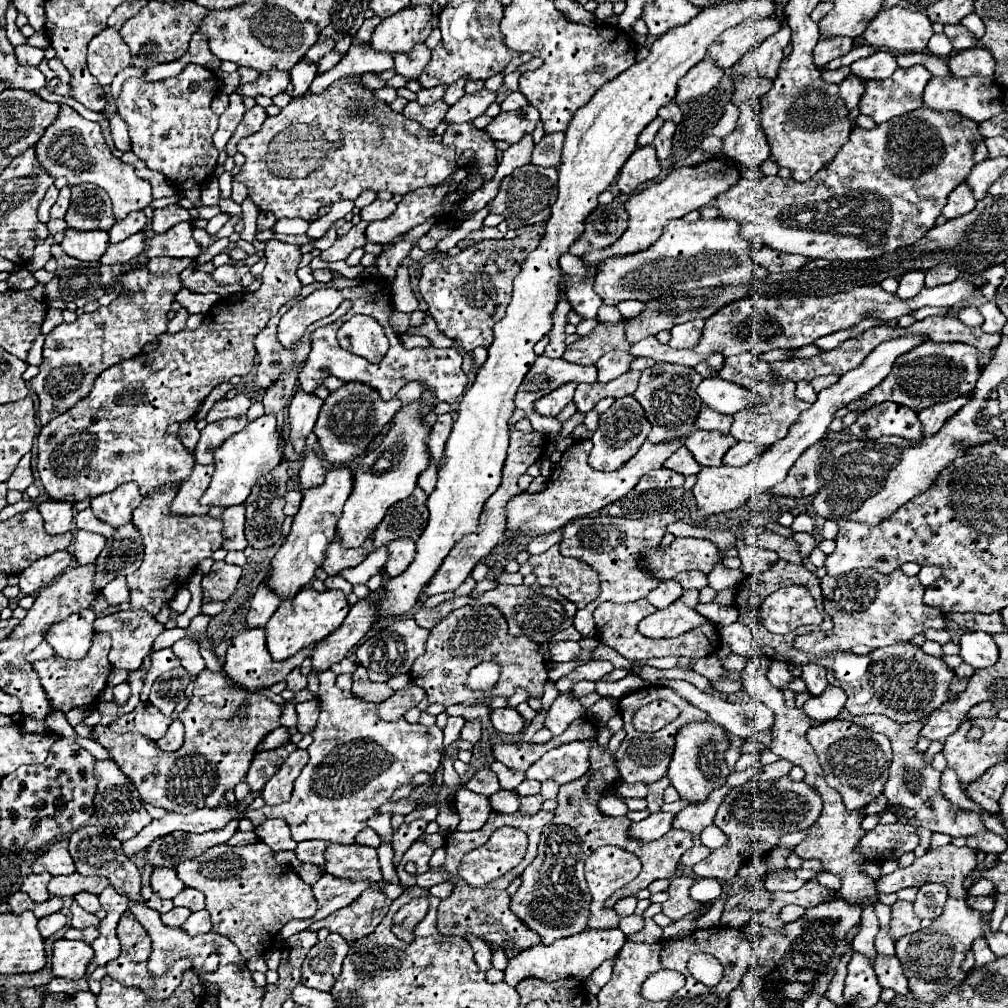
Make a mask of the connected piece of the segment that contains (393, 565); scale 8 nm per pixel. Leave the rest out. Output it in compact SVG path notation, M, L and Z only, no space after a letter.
M394 540L394 542L386 544L386 550L388 550L388 560L386 560L382 572L388 578L392 578L392 576L402 574L410 566L414 552L416 552L416 544L412 540Z

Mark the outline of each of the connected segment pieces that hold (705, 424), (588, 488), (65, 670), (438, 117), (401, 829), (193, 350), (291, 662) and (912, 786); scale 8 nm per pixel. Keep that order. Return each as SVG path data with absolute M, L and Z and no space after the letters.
M702 408L698 418L696 418L696 428L698 430L720 430L720 432L730 432L734 418L732 416L724 416L712 408Z
M674 438L668 442L660 442L660 444L652 444L652 442L644 442L640 452L626 462L620 470L616 472L596 472L588 466L588 454L592 450L592 442L590 440L578 440L574 442L564 454L562 458L556 462L554 472L548 480L546 490L538 492L538 494L528 494L522 492L520 496L512 498L508 502L508 536L512 534L544 534L544 532L554 532L564 528L568 522L588 516L590 512L602 510L604 506L620 500L622 496L626 496L636 482L648 474L654 468L662 468L664 462L684 444L686 438Z
M94 634L92 648L82 660L64 660L60 656L52 656L48 660L34 662L32 668L38 674L48 694L50 704L60 712L68 712L72 708L90 706L98 702L98 698L102 696L102 690L106 688L106 680L108 680L108 652L110 652L110 636Z
M438 100L430 106L418 106L418 102L408 102L408 106L404 110L404 116L408 116L410 120L420 122L428 130L434 130L444 120L448 108L450 106L444 100Z
M414 820L414 822L402 822L392 836L392 848L394 848L394 868L398 866L398 862L402 860L404 852L414 844L416 838L420 838L420 834L424 834L426 828L426 820Z
M276 238L268 240L266 242L266 268L264 268L264 274L262 274L262 284L256 292L246 292L246 294L234 294L234 296L228 296L228 298L222 298L218 300L216 306L210 308L210 316L204 318L204 324L196 330L180 330L176 334L160 334L156 338L156 348L148 350L148 352L140 352L116 366L110 366L108 370L104 370L104 374L100 374L100 378L96 378L96 386L92 390L92 394L88 394L88 398L84 398L84 402L78 402L76 406L72 406L72 410L68 410L68 414L62 414L60 418L54 418L52 422L48 422L46 426L42 426L40 434L38 434L38 464L36 464L36 470L40 474L40 480L46 488L46 494L52 498L52 500L62 500L64 496L74 496L76 500L84 500L84 498L94 498L98 494L106 494L106 492L112 492L114 488L118 488L120 484L124 482L136 482L140 486L140 494L142 496L148 496L152 490L160 488L162 484L170 484L170 482L184 482L186 476L192 472L192 466L194 466L194 454L190 454L184 444L180 442L180 438L176 434L168 434L166 428L174 422L184 422L188 418L192 418L198 410L198 406L202 404L202 400L222 382L228 382L232 376L246 376L252 366L254 366L254 358L256 358L256 348L254 348L254 338L258 336L258 332L264 330L266 322L278 314L278 310L292 298L300 296L300 290L302 290L302 284L300 280L296 278L296 270L298 270L298 262L302 258L302 252L300 252L300 246L294 246L294 244L284 244Z
M246 628L232 640L232 644L230 644L228 652L226 652L226 662L224 662L222 672L228 676L232 686L240 686L240 688L244 688L248 692L258 692L262 688L270 688L276 682L282 682L292 672L292 668L298 668L304 658L312 656L312 650L316 646L318 644L312 644L306 650L300 650L294 658L288 658L284 662L274 662L272 656L268 654L268 648L266 648L266 634L264 634L264 630L262 628L256 628L256 630L248 630Z
M842 710L838 718L850 720L850 722L854 720L856 724L862 724L862 726L870 728L872 732L882 732L882 734L886 734L890 738L892 750L894 750L894 760L892 760L892 766L890 766L890 778L888 778L888 782L884 786L884 796L888 798L890 804L902 804L904 808L916 812L916 816L912 820L908 820L904 816L898 816L898 822L912 824L912 826L926 826L926 828L930 828L934 832L944 832L944 834L948 834L952 838L958 838L958 836L968 838L968 836L978 836L978 834L986 832L986 826L984 826L984 822L980 820L978 814L962 812L960 808L950 804L940 794L940 772L936 772L930 764L926 764L924 754L920 754L916 750L916 740L918 740L922 722L898 724L898 722L892 722L890 718L880 716L880 714L870 714L870 716L864 716L864 718L856 718L856 716L848 714L846 710Z

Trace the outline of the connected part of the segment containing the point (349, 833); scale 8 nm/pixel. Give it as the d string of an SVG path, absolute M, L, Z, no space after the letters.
M330 670L322 672L322 674L318 676L318 680L320 680L320 696L318 696L318 700L320 700L320 718L318 718L318 724L316 724L316 728L314 728L314 732L312 732L314 742L312 742L312 746L308 748L310 760L308 760L306 768L302 770L302 774L298 776L298 780L296 780L296 784L294 784L294 794L292 794L292 798L290 798L288 802L284 802L284 804L278 804L278 806L262 806L260 810L248 808L244 814L250 816L252 824L260 824L260 822L264 822L264 820L268 820L268 818L282 818L282 820L286 820L288 826L290 826L290 830L292 830L292 838L294 838L296 842L302 842L302 840L326 840L326 842L336 842L336 844L354 844L354 838L356 838L356 834L366 826L366 820L376 814L376 808L378 808L380 804L384 804L384 802L390 800L392 792L394 792L398 786L410 782L412 776L416 776L418 772L434 774L434 772L440 768L440 764L442 764L442 730L440 730L438 726L408 724L404 718L398 718L398 720L394 720L394 722L382 720L382 718L378 716L378 712L376 712L376 706L378 706L378 704L360 702L358 698L352 698L350 692L344 692L344 690L336 688L336 674L332 674Z

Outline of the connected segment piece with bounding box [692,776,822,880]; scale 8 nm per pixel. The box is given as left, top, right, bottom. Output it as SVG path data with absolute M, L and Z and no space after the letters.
M788 776L776 782L750 780L744 786L732 788L714 816L714 824L728 836L728 842L702 860L700 866L693 866L692 870L700 878L730 880L746 860L754 854L768 854L784 834L800 832L812 826L812 822L820 816L820 810L820 796L814 790L808 790L804 782L792 782Z

